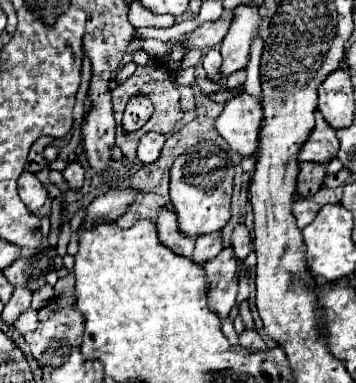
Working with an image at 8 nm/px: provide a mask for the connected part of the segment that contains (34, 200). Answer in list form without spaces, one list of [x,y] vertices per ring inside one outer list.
[[[24,170],[22,176],[18,178],[18,192],[20,192],[22,202],[28,206],[30,212],[38,212],[48,198],[48,192],[42,186],[42,182],[38,180],[38,176],[28,172],[28,170]]]

